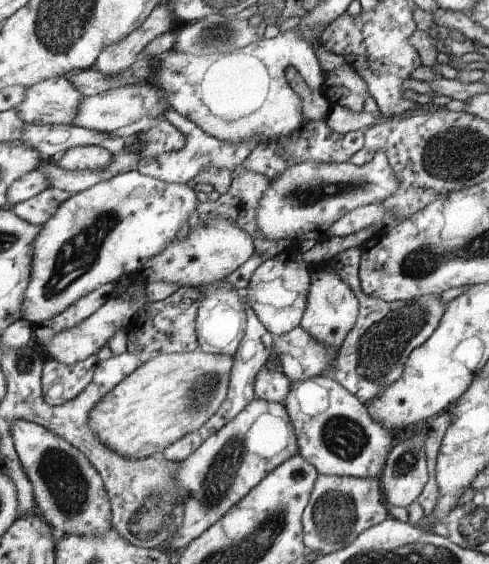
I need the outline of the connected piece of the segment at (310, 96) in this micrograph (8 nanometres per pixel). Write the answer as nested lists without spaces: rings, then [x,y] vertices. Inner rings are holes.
[[[290,66],[286,70],[287,80],[289,84],[298,92],[303,100],[303,114],[309,121],[319,121],[326,119],[332,106],[329,104],[327,97],[322,89],[313,90],[303,75],[297,68]]]

